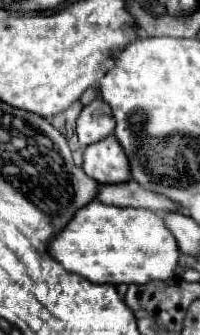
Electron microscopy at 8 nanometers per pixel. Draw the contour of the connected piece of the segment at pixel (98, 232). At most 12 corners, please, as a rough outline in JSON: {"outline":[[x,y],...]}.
{"outline":[[90,201],[46,251],[92,283],[174,277],[148,209]]}

